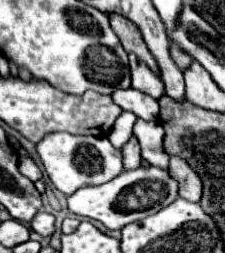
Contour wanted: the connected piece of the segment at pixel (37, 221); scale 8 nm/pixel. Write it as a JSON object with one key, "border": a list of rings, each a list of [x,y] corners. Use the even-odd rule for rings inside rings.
{"border":[[[40,211],[34,219],[32,219],[32,229],[36,233],[40,233],[42,237],[52,237],[54,235],[54,215]]]}

